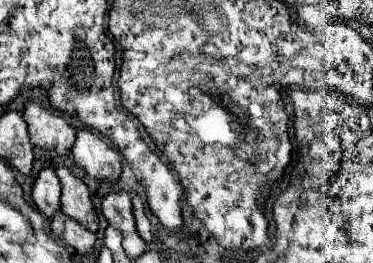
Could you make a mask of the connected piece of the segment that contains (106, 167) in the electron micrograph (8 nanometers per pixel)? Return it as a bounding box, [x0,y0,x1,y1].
[71,129,121,185]

